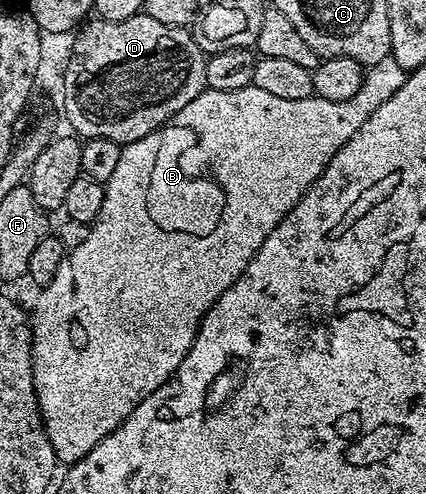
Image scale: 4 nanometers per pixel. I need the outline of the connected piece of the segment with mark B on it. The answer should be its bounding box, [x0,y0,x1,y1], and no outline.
[34,58,406,462]

